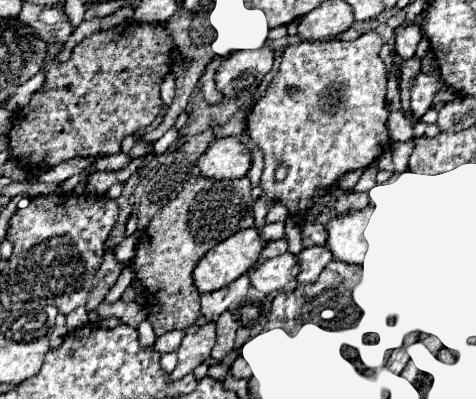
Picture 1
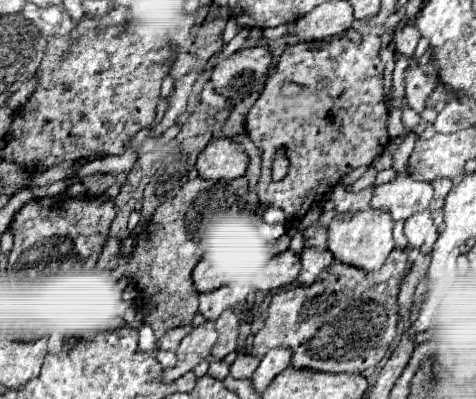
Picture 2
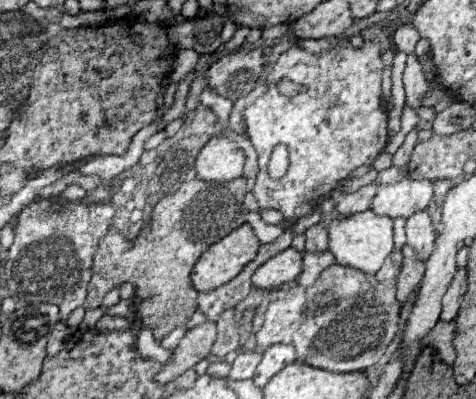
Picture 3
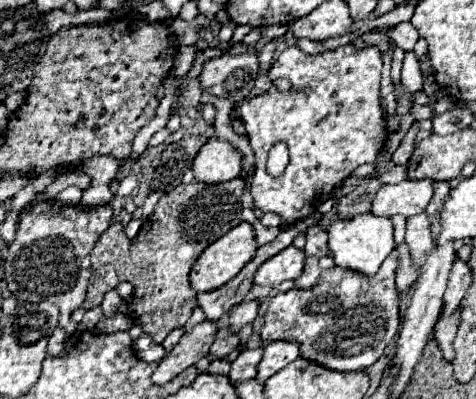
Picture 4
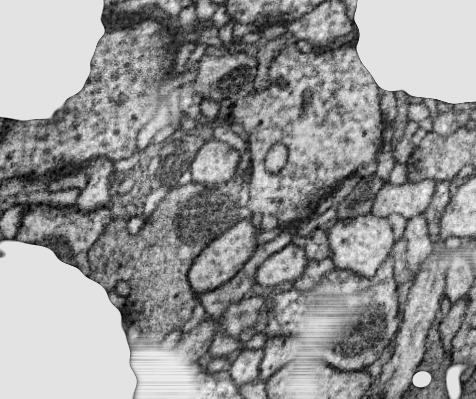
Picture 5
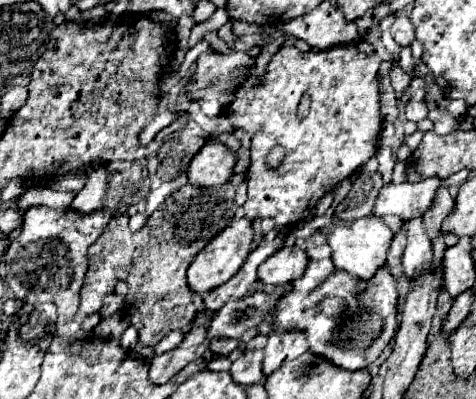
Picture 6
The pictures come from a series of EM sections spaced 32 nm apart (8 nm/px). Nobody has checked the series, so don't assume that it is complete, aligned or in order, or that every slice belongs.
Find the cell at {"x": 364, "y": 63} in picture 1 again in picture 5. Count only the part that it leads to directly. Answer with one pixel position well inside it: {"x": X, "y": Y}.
{"x": 329, "y": 116}

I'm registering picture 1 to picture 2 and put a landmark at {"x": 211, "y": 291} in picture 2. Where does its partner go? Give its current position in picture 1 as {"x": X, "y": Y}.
{"x": 211, "y": 291}

